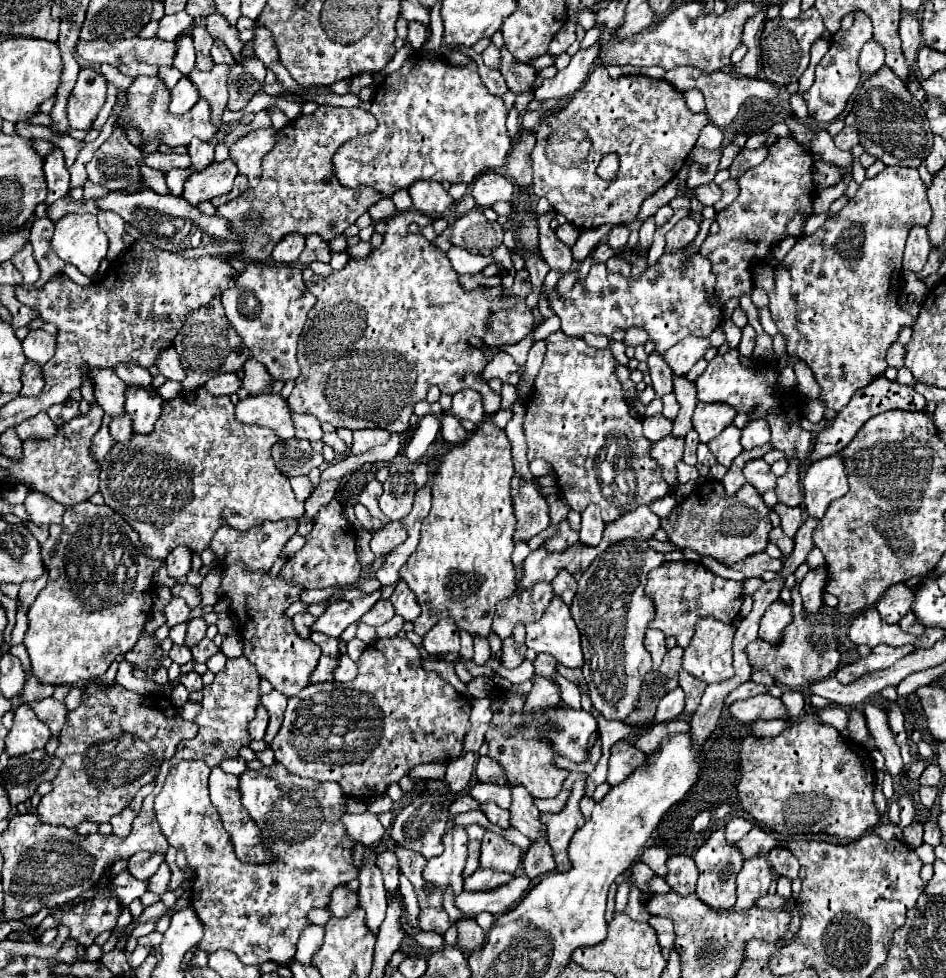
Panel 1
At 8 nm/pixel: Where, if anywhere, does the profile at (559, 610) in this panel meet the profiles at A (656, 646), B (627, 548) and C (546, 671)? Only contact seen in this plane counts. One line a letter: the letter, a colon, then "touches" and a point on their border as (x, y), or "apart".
A: apart
B: touches (579, 636)
C: touches (548, 655)

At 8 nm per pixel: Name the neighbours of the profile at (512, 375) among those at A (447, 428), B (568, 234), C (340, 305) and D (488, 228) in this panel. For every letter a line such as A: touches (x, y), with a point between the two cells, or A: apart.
A: apart
B: apart
C: touches (482, 371)
D: apart

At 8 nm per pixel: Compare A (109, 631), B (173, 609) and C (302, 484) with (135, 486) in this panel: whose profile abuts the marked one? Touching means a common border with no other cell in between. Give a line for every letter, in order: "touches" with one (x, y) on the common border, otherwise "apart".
A: touches (135, 530)
B: apart
C: touches (294, 492)

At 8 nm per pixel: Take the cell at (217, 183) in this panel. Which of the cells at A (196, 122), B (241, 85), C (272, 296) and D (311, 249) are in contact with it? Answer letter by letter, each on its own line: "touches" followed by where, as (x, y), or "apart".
A: apart
B: apart
C: apart
D: apart

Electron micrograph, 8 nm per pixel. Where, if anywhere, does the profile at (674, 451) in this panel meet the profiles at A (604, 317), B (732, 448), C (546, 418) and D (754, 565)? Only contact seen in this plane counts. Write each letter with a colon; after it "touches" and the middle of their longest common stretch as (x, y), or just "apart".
A: apart
B: apart
C: touches (658, 467)
D: apart

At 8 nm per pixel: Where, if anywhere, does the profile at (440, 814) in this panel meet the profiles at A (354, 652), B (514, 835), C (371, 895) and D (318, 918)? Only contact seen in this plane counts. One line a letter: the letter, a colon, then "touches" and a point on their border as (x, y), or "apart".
A: apart
B: apart
C: apart
D: apart

